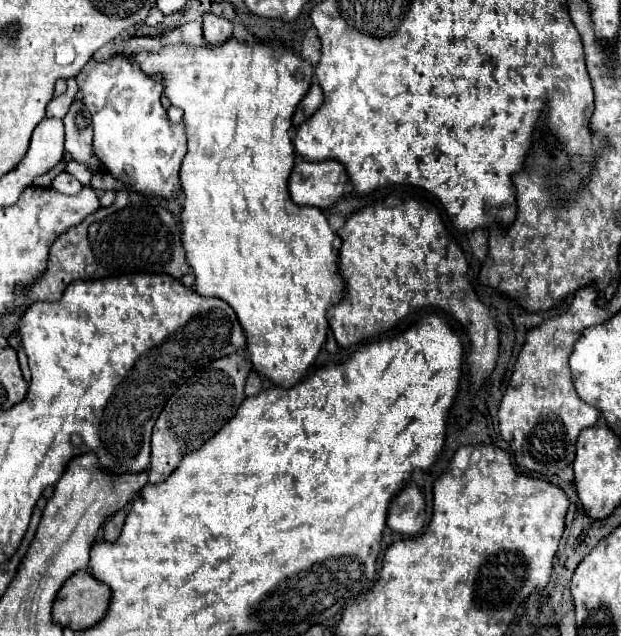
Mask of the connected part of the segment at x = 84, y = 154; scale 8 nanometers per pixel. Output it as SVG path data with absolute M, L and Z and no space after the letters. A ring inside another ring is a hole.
M75 99L71 103L67 115L63 117L63 125L65 125L65 149L73 155L75 161L87 163L91 165L93 171L99 171L101 163L91 147L93 137L91 117L87 113L87 107L83 105L83 99Z

